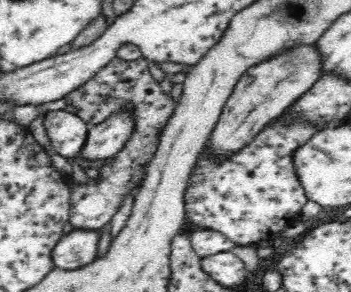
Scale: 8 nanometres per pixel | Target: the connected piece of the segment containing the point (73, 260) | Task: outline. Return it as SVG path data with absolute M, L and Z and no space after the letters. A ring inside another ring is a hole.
M76 229L61 237L52 252L58 269L78 269L91 264L98 255L102 229Z

